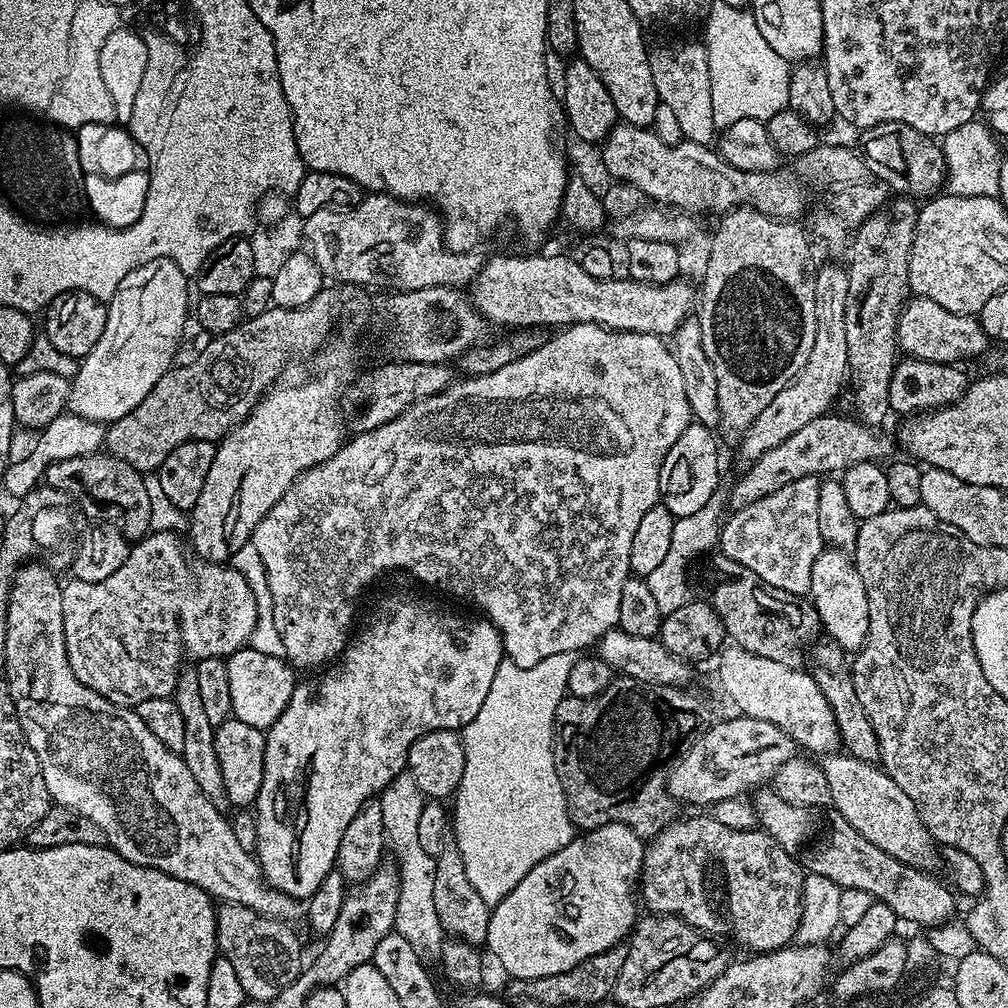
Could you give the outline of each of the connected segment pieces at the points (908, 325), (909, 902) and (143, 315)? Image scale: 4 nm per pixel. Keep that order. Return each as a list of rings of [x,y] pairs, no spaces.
[[[916,296],[904,305],[898,330],[896,331],[898,348],[901,353],[918,360],[933,360],[939,364],[956,364],[968,360],[971,356],[980,356],[990,347],[990,341],[982,330],[976,316],[963,316],[938,306],[926,298]]]
[[[772,786],[761,787],[755,796],[759,827],[773,836],[786,850],[786,854],[794,857],[800,867],[811,875],[830,878],[840,888],[866,890],[873,901],[890,906],[890,910],[894,910],[901,921],[924,924],[925,929],[949,923],[953,919],[956,900],[948,884],[939,884],[931,876],[932,872],[923,867],[903,864],[898,862],[898,858],[878,850],[874,842],[862,838],[862,834],[858,834],[858,830],[854,830],[854,826],[850,826],[850,822],[846,822],[846,818],[842,818],[835,808],[794,806],[783,800]]]
[[[154,258],[150,262],[146,262],[142,266],[138,266],[134,270],[130,270],[130,274],[126,274],[126,278],[122,278],[122,282],[118,286],[118,290],[113,294],[111,300],[107,301],[108,317],[106,318],[106,330],[102,330],[102,338],[98,338],[94,350],[90,350],[90,354],[86,354],[80,360],[80,369],[78,374],[71,377],[70,391],[68,393],[67,411],[71,414],[78,415],[88,421],[109,424],[117,421],[118,418],[125,417],[126,414],[134,410],[134,406],[138,406],[138,402],[142,402],[142,398],[146,398],[146,394],[150,394],[150,390],[154,390],[154,386],[158,382],[158,378],[162,378],[173,367],[176,356],[176,347],[180,344],[180,339],[184,336],[184,323],[190,320],[190,300],[188,304],[188,284],[190,288],[189,277],[184,275],[176,263],[170,258]]]

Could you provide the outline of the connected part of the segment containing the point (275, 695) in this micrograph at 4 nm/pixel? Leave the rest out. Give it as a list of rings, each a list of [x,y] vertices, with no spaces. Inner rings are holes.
[[[250,646],[238,649],[227,657],[230,674],[230,702],[232,716],[261,730],[272,727],[275,720],[286,710],[292,697],[292,691],[298,683],[297,673],[287,659],[270,654],[258,654]]]

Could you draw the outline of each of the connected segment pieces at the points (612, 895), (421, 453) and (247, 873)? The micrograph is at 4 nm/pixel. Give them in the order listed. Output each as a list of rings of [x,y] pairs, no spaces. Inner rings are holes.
[[[607,824],[577,835],[566,846],[562,846],[562,850],[558,850],[554,854],[550,854],[550,858],[538,862],[538,866],[534,866],[534,870],[530,870],[530,874],[526,874],[526,878],[522,878],[522,882],[518,882],[518,886],[514,886],[514,890],[510,890],[510,894],[506,894],[506,898],[502,898],[502,902],[494,905],[491,909],[492,917],[488,927],[486,948],[489,948],[496,955],[497,962],[509,972],[509,977],[518,980],[546,978],[546,974],[562,974],[566,970],[578,966],[578,962],[582,962],[594,954],[602,954],[606,950],[610,950],[615,944],[621,943],[636,927],[638,919],[638,913],[636,913],[636,904],[638,908],[638,881],[644,867],[645,847],[645,841],[627,824]]]
[[[573,324],[557,332],[560,333],[553,340],[552,337],[545,339],[544,344],[538,346],[538,350],[526,354],[526,358],[518,358],[518,362],[510,362],[510,366],[502,366],[502,370],[494,370],[494,374],[457,379],[446,390],[428,396],[424,400],[419,400],[417,404],[412,404],[405,412],[400,412],[398,418],[378,426],[373,432],[355,433],[351,437],[353,440],[349,444],[348,441],[341,443],[338,451],[329,460],[313,468],[308,468],[296,477],[296,481],[290,486],[290,490],[286,490],[286,494],[282,494],[282,498],[269,510],[266,518],[262,518],[262,522],[258,522],[258,526],[252,531],[250,542],[254,546],[254,550],[258,550],[258,558],[262,558],[264,572],[268,575],[268,589],[272,595],[272,607],[275,613],[275,622],[278,626],[278,634],[282,634],[284,656],[297,669],[316,667],[316,669],[319,669],[321,666],[335,661],[349,643],[350,633],[353,631],[352,619],[356,616],[356,603],[359,602],[364,587],[375,576],[380,576],[383,572],[396,572],[399,568],[404,572],[409,572],[414,579],[421,580],[422,583],[429,584],[430,587],[437,588],[438,591],[445,592],[448,596],[461,596],[464,600],[473,600],[484,611],[481,613],[491,620],[496,629],[499,630],[500,636],[504,640],[505,657],[511,663],[523,668],[529,668],[538,662],[542,662],[542,658],[550,658],[550,654],[562,654],[563,652],[576,654],[581,650],[591,649],[599,641],[602,634],[606,634],[610,629],[617,627],[618,604],[622,602],[622,586],[630,578],[628,570],[630,566],[630,542],[634,542],[634,533],[638,531],[638,522],[642,522],[646,510],[653,508],[660,500],[662,462],[666,458],[670,446],[674,446],[674,442],[678,442],[678,438],[682,438],[682,430],[686,430],[686,426],[693,423],[692,411],[690,410],[690,402],[686,400],[686,390],[682,383],[682,370],[678,370],[676,354],[661,337],[642,332],[615,332],[614,329],[604,328],[600,324]]]
[[[36,562],[25,563],[16,572],[15,581],[8,595],[6,646],[2,649],[5,676],[3,676],[3,679],[6,681],[12,695],[12,701],[18,714],[18,722],[26,734],[26,742],[30,742],[30,750],[34,750],[34,754],[38,758],[38,766],[42,770],[42,778],[46,778],[46,790],[52,795],[53,801],[56,804],[66,806],[70,810],[78,810],[78,814],[86,814],[86,818],[90,818],[90,822],[94,822],[102,829],[107,847],[113,848],[122,858],[126,858],[143,868],[156,868],[159,872],[165,872],[174,878],[190,882],[194,886],[206,890],[208,895],[217,901],[241,904],[247,908],[254,909],[258,914],[262,914],[271,920],[292,922],[292,919],[299,912],[301,915],[301,901],[295,900],[293,896],[282,894],[277,888],[269,886],[261,873],[259,860],[256,859],[249,849],[247,852],[240,845],[240,840],[236,837],[235,830],[228,825],[227,819],[229,817],[225,813],[219,812],[210,802],[210,798],[206,798],[206,794],[202,794],[202,790],[198,788],[198,782],[194,782],[194,777],[190,774],[190,770],[186,770],[186,762],[179,752],[172,752],[166,746],[162,746],[162,742],[158,742],[158,738],[154,738],[154,734],[148,729],[146,722],[142,722],[142,718],[138,718],[138,714],[131,707],[110,702],[106,698],[102,698],[102,694],[90,690],[90,686],[78,682],[78,678],[68,661],[68,647],[64,637],[64,589],[61,581],[56,581],[55,574],[46,565],[32,563]]]

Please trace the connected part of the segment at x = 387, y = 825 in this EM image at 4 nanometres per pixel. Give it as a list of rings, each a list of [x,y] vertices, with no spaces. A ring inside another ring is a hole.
[[[400,772],[381,792],[378,803],[382,806],[383,828],[386,840],[396,857],[399,870],[400,894],[395,918],[395,931],[402,934],[420,953],[421,957],[437,959],[446,939],[434,907],[435,857],[426,853],[419,845],[418,819],[424,809],[426,798],[421,794],[411,772]]]

